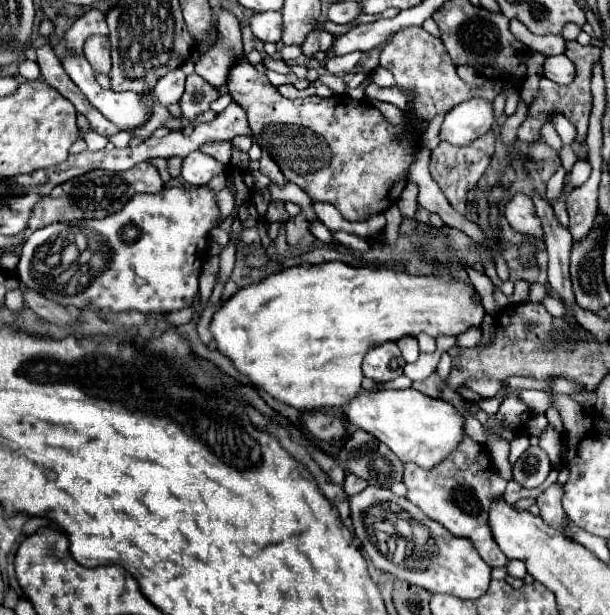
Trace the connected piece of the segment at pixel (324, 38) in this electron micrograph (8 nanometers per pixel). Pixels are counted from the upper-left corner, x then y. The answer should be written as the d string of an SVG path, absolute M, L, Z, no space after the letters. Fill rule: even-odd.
M314 30L312 34L308 34L304 46L302 46L302 54L306 58L312 58L316 52L328 52L330 46L332 46L334 38L330 32L326 30Z

